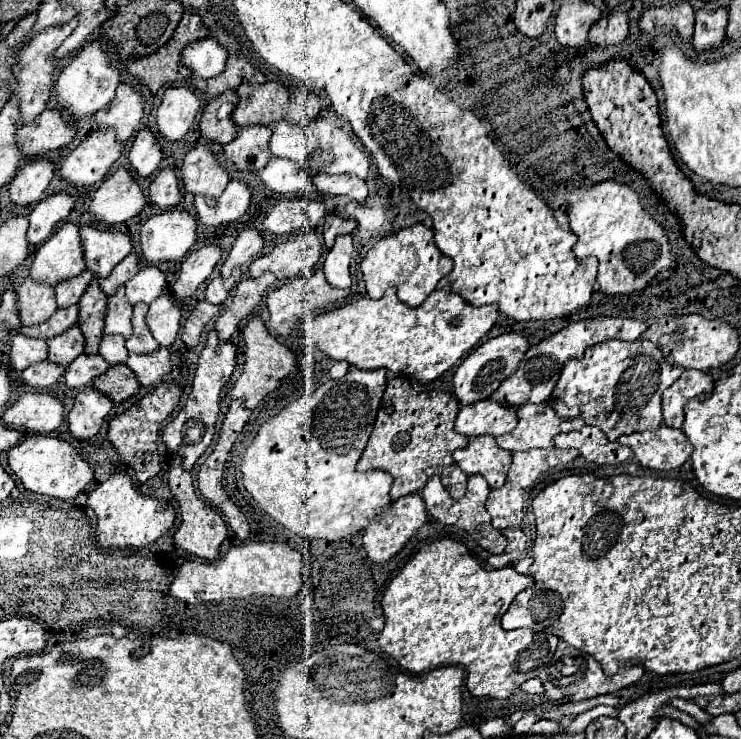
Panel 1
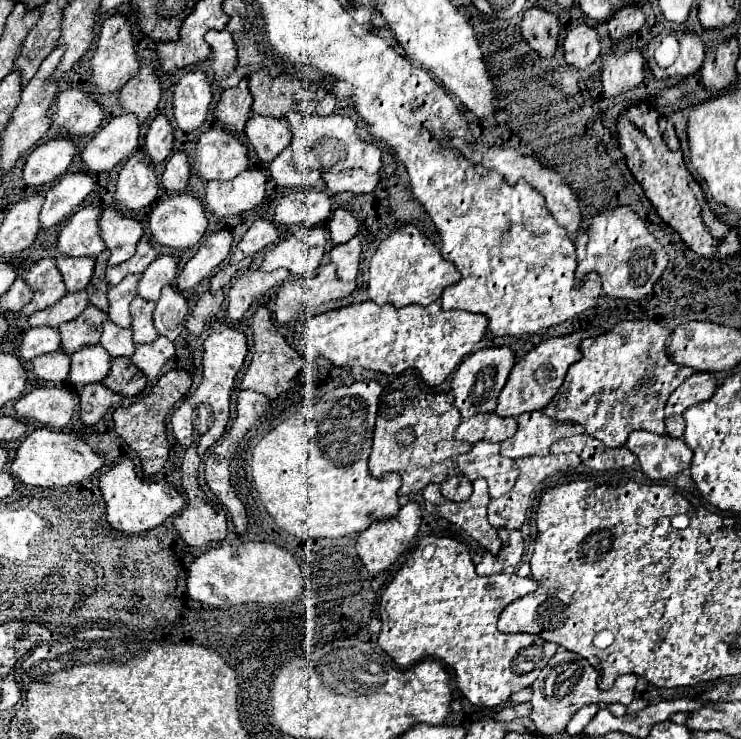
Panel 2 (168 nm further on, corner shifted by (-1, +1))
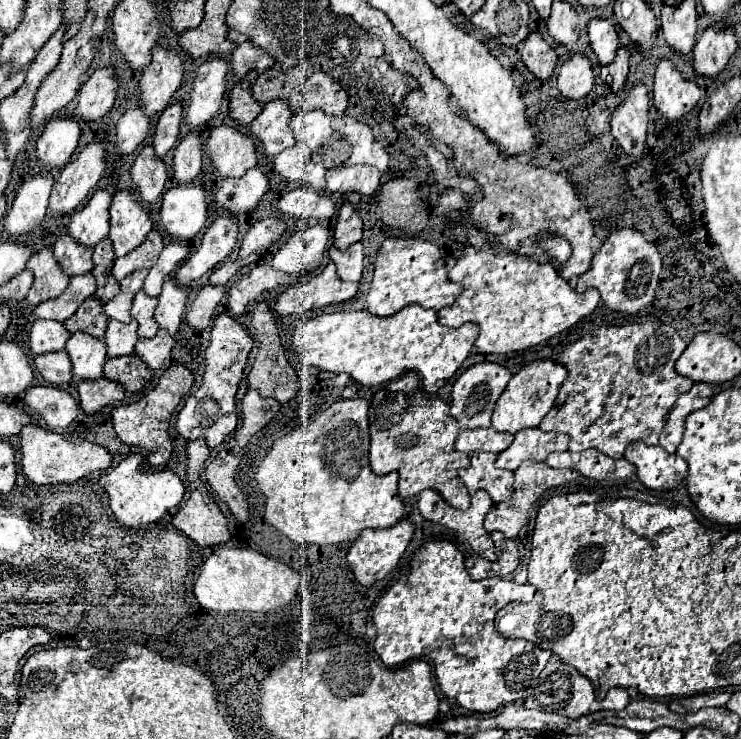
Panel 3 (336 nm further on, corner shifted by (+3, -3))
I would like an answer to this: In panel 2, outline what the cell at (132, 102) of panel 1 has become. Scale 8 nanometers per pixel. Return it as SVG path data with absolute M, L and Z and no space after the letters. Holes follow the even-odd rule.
M142 64L140 76L128 80L120 90L120 106L124 112L134 112L140 124L158 108L162 96L162 86L156 70L148 64Z

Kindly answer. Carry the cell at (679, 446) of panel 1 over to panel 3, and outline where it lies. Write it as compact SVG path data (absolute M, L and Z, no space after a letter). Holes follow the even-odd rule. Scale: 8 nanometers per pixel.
M632 442L624 458L628 458L638 472L638 480L652 490L670 490L686 478L686 462L678 454L668 454L662 446L648 446Z

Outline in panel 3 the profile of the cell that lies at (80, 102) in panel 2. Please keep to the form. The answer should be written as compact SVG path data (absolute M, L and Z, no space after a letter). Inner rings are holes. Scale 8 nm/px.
M110 68L96 70L80 88L74 104L74 116L82 122L94 122L110 112L116 98L118 82Z

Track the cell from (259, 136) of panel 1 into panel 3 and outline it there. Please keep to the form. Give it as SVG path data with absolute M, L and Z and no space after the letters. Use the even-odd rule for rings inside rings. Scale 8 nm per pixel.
M272 100L262 106L262 112L248 126L250 134L262 144L264 156L274 158L282 150L296 144L296 136L290 128L292 112L286 100Z

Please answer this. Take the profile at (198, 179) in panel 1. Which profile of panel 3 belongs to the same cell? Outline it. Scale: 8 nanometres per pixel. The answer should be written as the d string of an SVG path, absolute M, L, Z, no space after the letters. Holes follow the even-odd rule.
M230 126L212 128L204 152L222 178L244 176L258 162L252 138Z

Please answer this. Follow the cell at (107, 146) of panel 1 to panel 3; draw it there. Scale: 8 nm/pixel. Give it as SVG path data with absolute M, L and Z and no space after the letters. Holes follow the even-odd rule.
M132 108L126 114L122 114L122 118L116 124L116 150L118 154L132 154L138 144L148 136L150 132L150 118L144 114L144 110Z

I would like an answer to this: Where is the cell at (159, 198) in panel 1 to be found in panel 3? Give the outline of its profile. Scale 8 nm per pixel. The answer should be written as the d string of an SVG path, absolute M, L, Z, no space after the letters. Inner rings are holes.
M190 132L178 142L172 156L172 178L176 184L190 184L202 168L202 140L198 132Z

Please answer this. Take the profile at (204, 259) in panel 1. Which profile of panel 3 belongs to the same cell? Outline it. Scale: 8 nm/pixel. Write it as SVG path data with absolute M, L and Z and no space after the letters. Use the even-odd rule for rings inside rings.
M220 216L206 230L200 248L180 266L176 280L180 284L192 284L220 264L234 248L238 240L238 224L232 216Z

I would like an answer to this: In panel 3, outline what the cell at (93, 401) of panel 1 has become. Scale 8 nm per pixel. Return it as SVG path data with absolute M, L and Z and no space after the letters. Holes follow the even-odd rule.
M100 378L100 380L84 380L78 386L78 394L80 394L80 408L86 414L98 412L100 408L120 402L124 398L124 388L120 388L120 384Z

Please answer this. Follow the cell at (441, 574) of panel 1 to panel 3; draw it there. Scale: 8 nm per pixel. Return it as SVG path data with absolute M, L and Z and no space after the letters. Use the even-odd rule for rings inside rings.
M426 542L414 554L410 574L400 578L374 607L372 622L378 630L374 650L388 666L402 666L414 658L432 660L438 686L446 692L448 698L456 700L470 712L494 712L504 704L524 700L526 690L532 686L532 682L552 656L552 652L542 650L534 642L502 638L494 628L494 616L500 608L518 600L530 602L534 598L534 592L536 588L532 588L532 584L516 584L502 578L484 578L476 582L466 572L464 558L452 542Z

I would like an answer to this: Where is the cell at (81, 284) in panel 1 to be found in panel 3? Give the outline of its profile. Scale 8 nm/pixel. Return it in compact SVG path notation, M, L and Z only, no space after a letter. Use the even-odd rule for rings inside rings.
M70 236L56 240L54 258L68 276L82 276L92 270L92 248L76 244Z

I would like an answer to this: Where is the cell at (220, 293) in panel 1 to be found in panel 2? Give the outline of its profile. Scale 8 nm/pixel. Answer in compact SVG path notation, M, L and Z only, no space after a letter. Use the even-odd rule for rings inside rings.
M222 266L222 268L212 276L210 290L216 292L216 290L224 288L226 284L230 284L230 276L234 276L234 268L232 268L232 266Z

